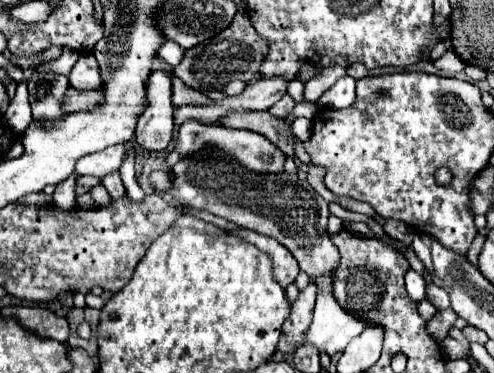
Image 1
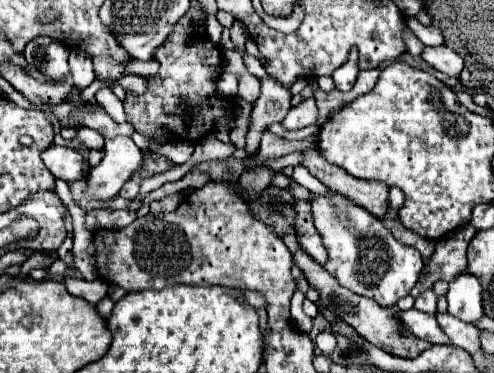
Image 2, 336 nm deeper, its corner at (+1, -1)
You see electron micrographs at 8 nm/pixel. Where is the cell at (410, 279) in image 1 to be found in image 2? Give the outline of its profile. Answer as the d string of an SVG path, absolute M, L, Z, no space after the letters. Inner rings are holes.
M314 195L310 203L314 211L314 225L324 237L324 245L328 249L328 263L324 269L336 275L340 285L374 299L380 307L394 307L398 299L410 293L424 265L414 247L398 243L378 217L370 215L366 209L354 205L342 195Z

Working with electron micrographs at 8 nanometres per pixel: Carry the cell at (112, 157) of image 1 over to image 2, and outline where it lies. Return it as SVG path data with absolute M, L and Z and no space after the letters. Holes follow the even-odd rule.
M50 145L42 153L42 159L56 179L72 183L86 177L84 155L78 149L64 147L64 145Z

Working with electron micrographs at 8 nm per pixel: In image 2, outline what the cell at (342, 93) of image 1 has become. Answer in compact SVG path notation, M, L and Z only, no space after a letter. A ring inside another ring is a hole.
M353 49L349 54L348 61L332 73L332 79L334 79L338 91L350 91L354 87L354 81L356 81L356 75L358 75L356 63L358 63L358 51Z

